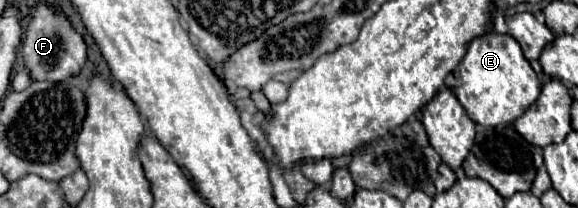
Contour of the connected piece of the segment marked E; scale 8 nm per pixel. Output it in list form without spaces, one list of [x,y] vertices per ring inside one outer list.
[[[491,33],[485,37],[475,37],[459,63],[461,85],[455,95],[471,121],[483,127],[509,125],[519,119],[529,105],[533,105],[541,93],[539,79],[531,69],[529,61],[523,57],[519,43],[511,35]]]

